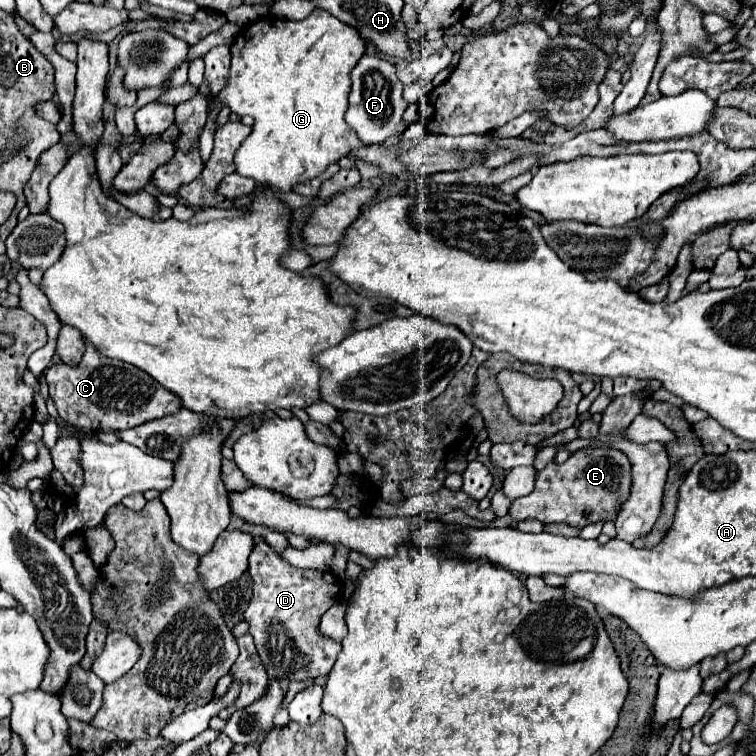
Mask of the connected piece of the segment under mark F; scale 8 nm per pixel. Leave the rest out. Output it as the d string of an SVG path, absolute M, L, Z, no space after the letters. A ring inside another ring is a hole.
M364 55L352 69L352 91L350 91L350 109L346 111L346 121L352 129L356 129L358 137L364 143L380 143L392 135L402 139L420 139L426 131L418 131L418 127L408 127L402 123L402 115L408 107L408 101L402 97L402 83L396 81L396 65L378 57ZM366 75L374 75L374 81L364 81Z

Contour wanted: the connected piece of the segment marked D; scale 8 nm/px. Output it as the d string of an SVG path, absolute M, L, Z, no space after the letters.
M264 539L256 543L250 555L248 573L254 581L254 595L244 611L244 619L250 623L250 635L254 637L254 645L268 675L278 679L328 675L340 653L340 643L320 637L316 629L322 613L336 601L338 577L332 571L296 569L288 565L288 561L280 559Z

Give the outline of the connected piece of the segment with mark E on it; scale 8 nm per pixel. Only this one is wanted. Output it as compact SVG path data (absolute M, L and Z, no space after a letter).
M580 449L568 457L566 463L550 463L536 473L536 487L530 495L512 501L508 515L514 523L536 519L544 525L566 523L572 527L586 527L598 521L614 521L618 509L628 499L632 489L632 463L620 449Z

